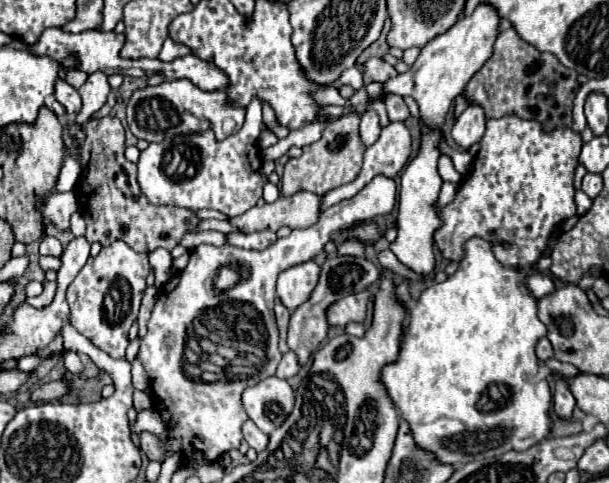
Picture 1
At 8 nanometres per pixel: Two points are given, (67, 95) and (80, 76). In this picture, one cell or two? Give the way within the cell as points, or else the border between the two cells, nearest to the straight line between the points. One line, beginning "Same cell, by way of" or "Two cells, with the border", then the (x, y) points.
Two cells, with the border (65, 80), (68, 84), (70, 84), (70, 86), (73, 86), (77, 90)

